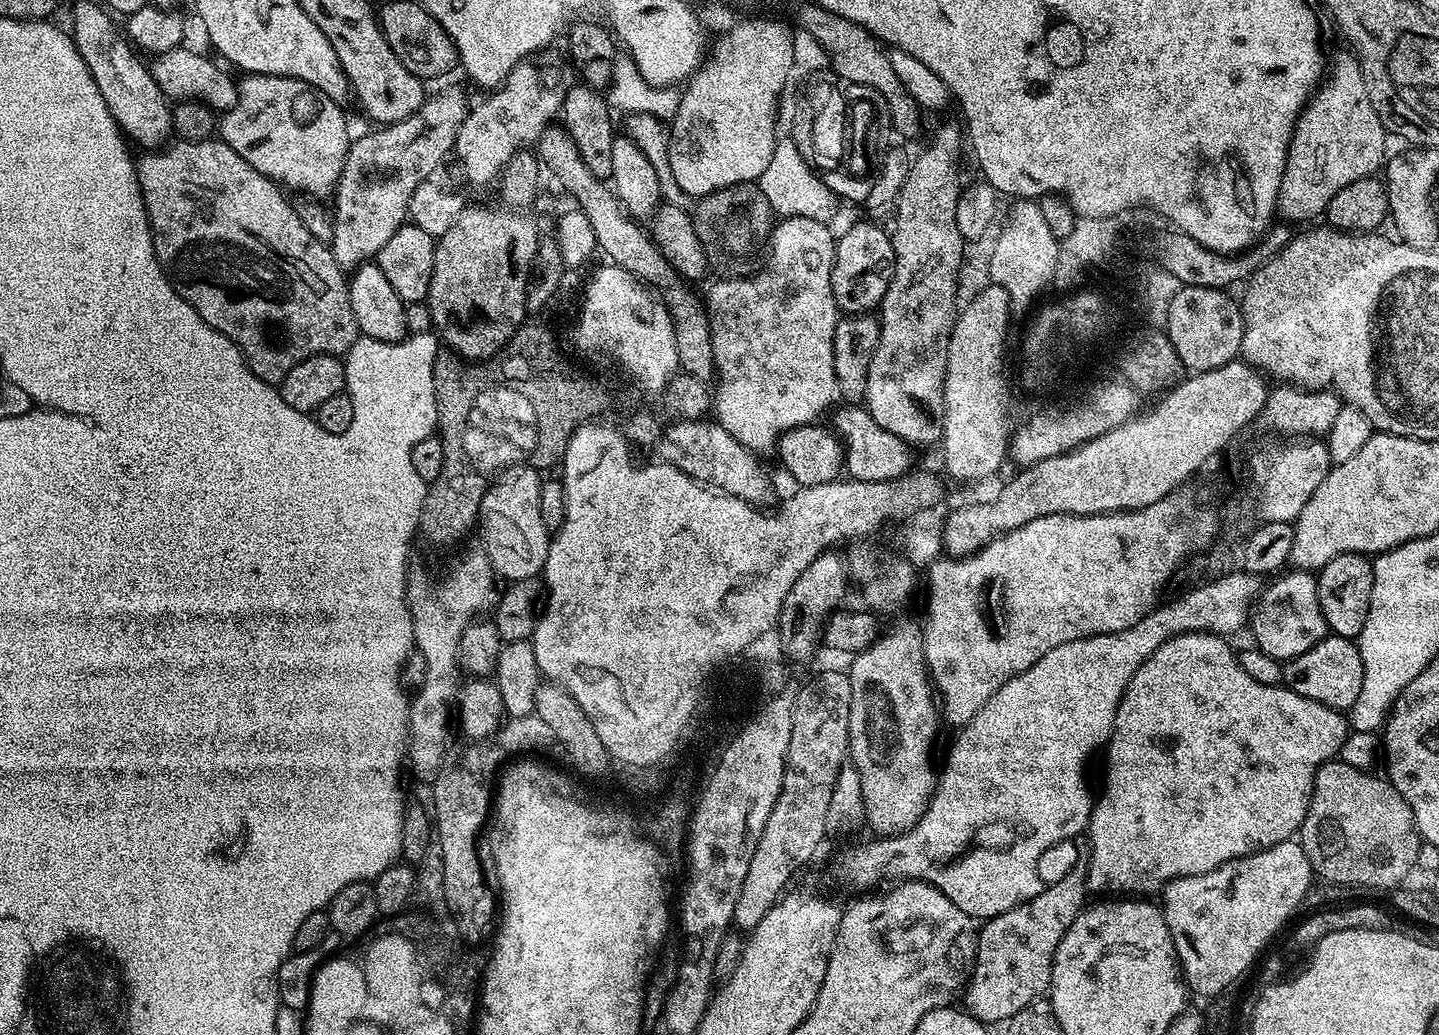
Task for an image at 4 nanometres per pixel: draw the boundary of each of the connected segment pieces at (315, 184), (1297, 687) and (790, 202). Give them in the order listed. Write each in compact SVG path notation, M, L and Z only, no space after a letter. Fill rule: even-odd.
M248 74L239 81L239 102L229 112L223 113L218 124L218 136L224 143L238 150L258 174L276 181L285 189L297 190L324 198L335 189L346 162L346 153L350 143L348 120L344 117L344 108L333 102L329 96L317 92L306 82L289 76L257 76Z
M1329 634L1302 654L1286 664L1286 687L1310 698L1322 702L1322 706L1337 710L1351 710L1362 694L1362 658L1355 639Z
M791 138L777 139L774 146L774 154L770 162L766 162L766 170L762 170L758 187L761 194L766 198L768 205L772 207L777 217L787 218L790 216L801 216L821 222L831 221L831 216L836 212L838 199L824 184L816 169L812 168L798 154L798 146Z

